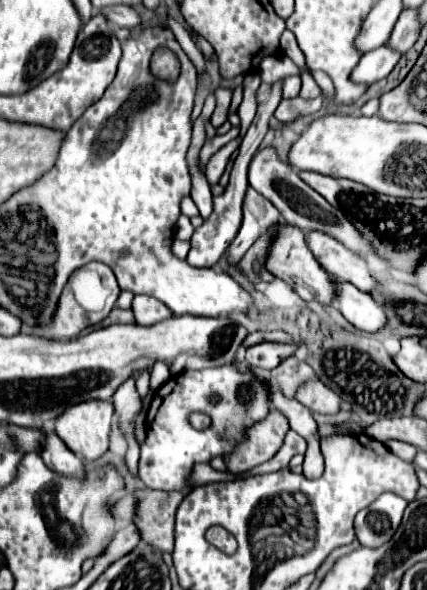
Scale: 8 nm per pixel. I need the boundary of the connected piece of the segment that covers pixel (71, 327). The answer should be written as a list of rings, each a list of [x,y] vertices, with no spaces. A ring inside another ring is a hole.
[[[111,272],[111,296],[107,300],[107,304],[103,306],[103,310],[99,312],[89,312],[85,310],[79,302],[75,302],[73,290],[71,290],[71,282],[65,286],[61,300],[59,300],[59,308],[55,312],[55,318],[49,326],[35,326],[29,330],[29,326],[23,326],[23,332],[35,332],[39,336],[51,338],[51,340],[71,340],[77,338],[81,330],[99,324],[101,320],[107,318],[107,314],[111,312],[111,308],[115,306],[115,300],[119,296],[119,286],[115,282],[115,276]]]

